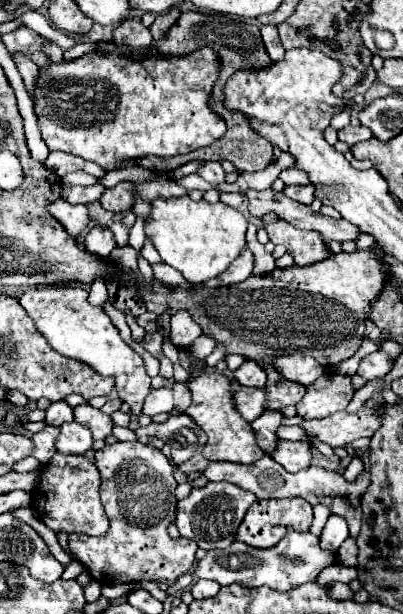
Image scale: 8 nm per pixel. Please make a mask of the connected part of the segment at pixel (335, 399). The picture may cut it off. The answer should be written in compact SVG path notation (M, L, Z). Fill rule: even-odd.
M328 374L306 386L306 394L296 404L296 412L306 420L326 418L334 412L346 410L352 396L354 396L352 376Z

